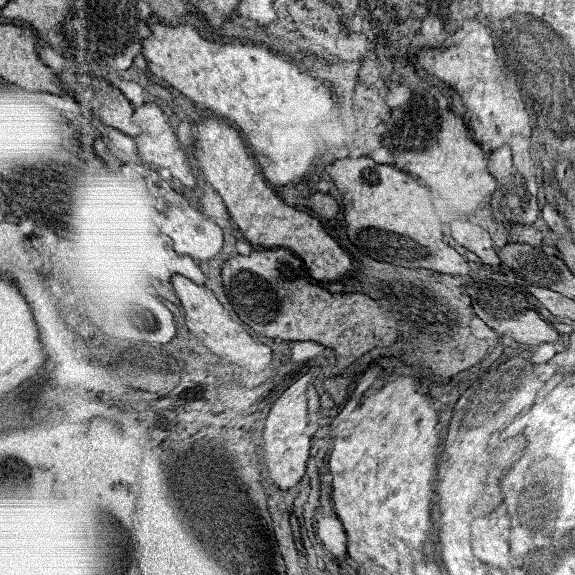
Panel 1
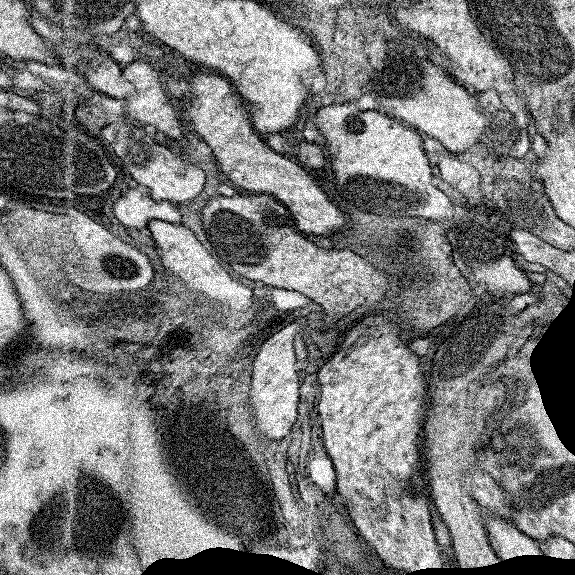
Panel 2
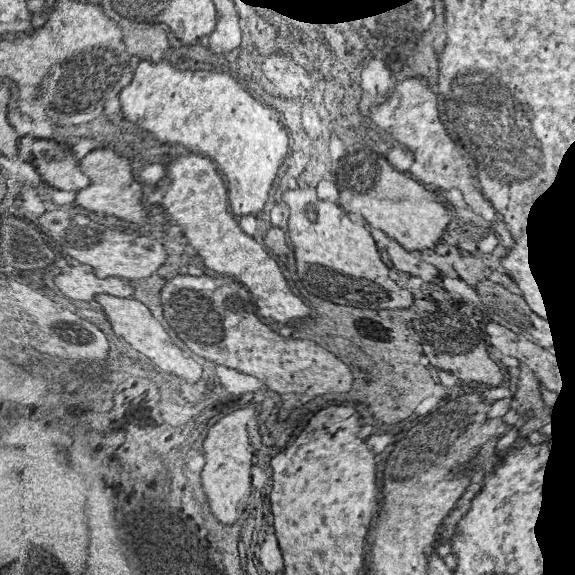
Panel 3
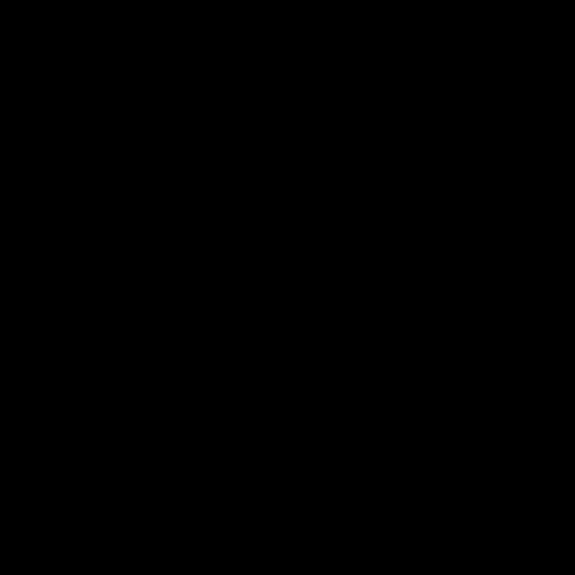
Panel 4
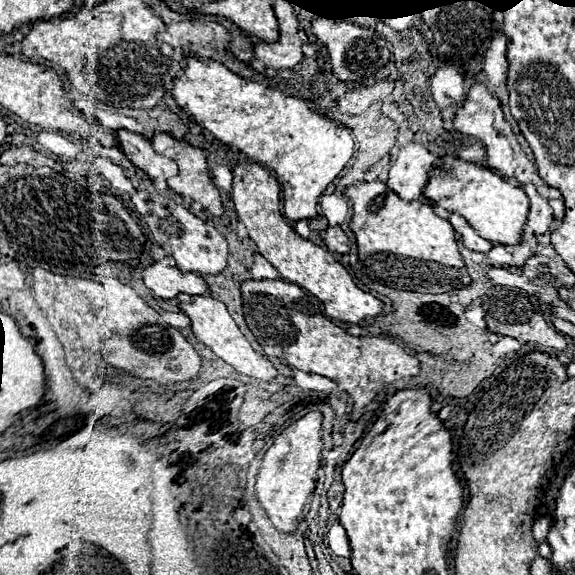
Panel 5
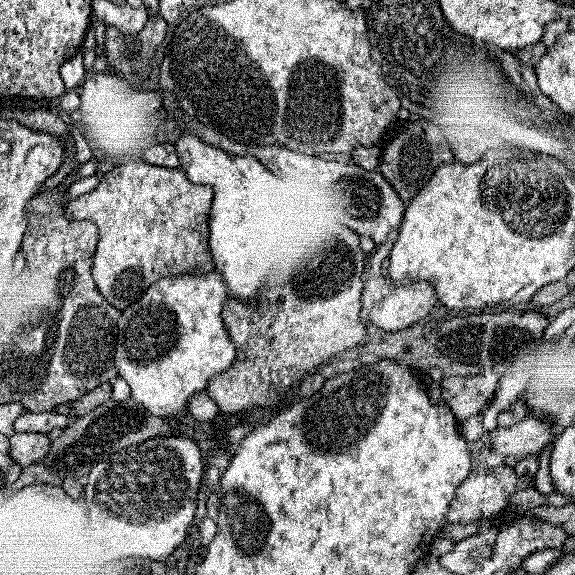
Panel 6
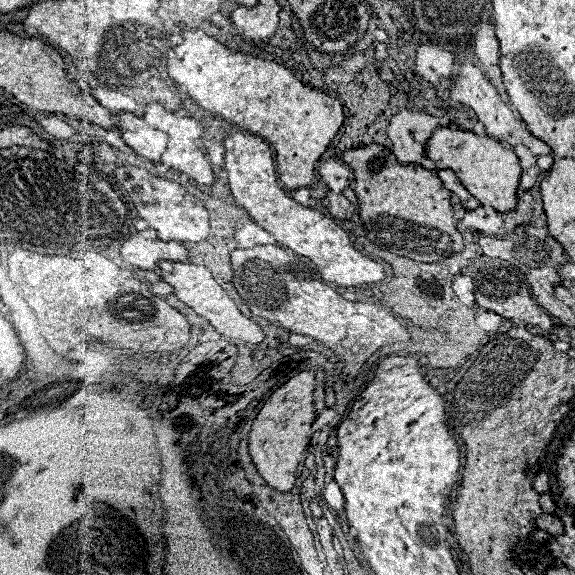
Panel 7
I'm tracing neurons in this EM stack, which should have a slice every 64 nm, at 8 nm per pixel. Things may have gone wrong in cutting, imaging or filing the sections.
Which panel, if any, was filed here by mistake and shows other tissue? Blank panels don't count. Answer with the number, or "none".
6

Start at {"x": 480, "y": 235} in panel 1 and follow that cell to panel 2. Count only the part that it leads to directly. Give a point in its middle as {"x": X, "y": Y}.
{"x": 455, "y": 173}

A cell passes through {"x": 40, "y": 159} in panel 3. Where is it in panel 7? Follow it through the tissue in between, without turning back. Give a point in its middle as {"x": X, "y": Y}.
{"x": 139, "y": 136}

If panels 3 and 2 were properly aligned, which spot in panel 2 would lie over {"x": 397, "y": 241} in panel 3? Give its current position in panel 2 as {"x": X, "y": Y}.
{"x": 445, "y": 144}

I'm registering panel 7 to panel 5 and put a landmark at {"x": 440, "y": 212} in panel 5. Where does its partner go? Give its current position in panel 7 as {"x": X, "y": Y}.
{"x": 435, "y": 174}

